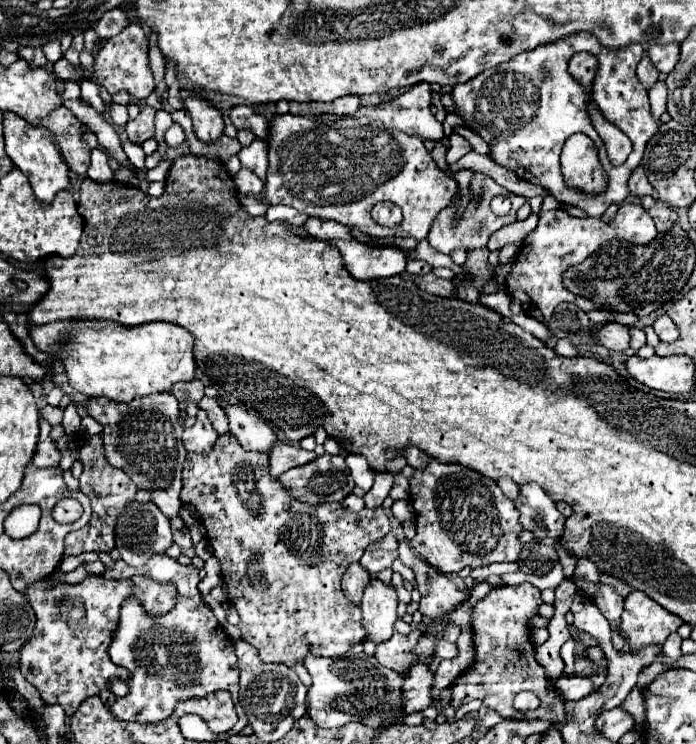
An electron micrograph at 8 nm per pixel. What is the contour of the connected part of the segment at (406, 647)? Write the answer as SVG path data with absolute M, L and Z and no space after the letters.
M411 629L409 635L401 635L401 633L393 633L391 639L387 639L385 643L377 645L375 651L375 659L389 669L399 671L401 675L405 675L411 667L411 663L415 661L415 657L411 655L413 645L419 641L421 631L419 629Z

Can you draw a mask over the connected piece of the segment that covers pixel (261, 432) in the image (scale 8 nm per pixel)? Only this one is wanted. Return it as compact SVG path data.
M219 399L219 405L223 407L229 419L231 433L237 437L243 449L261 451L261 453L271 451L271 447L277 441L277 435L273 433L273 429L267 425L266 421L246 411L244 407L229 404L225 399Z

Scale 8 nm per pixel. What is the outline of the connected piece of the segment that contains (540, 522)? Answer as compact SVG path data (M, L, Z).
M525 483L519 487L515 507L519 511L519 523L535 537L559 539L563 535L565 517L537 483Z

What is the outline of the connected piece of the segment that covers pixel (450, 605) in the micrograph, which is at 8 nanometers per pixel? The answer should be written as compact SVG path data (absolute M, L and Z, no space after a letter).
M399 541L399 559L409 565L415 573L417 589L421 591L419 611L429 619L441 619L453 611L461 601L467 599L467 593L453 585L441 571L431 567L427 561L419 559L407 541Z

